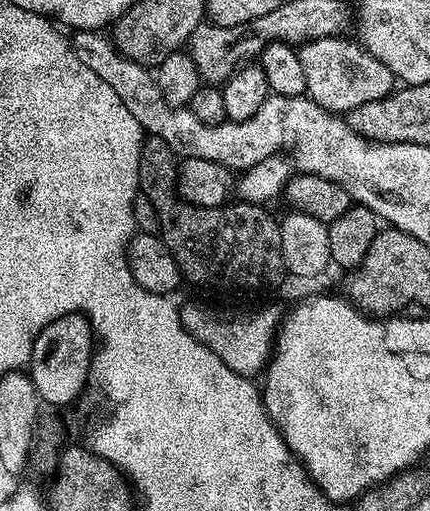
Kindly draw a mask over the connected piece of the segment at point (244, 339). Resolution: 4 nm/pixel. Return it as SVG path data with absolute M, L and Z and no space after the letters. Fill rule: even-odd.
M182 304L180 310L181 322L189 334L211 347L211 351L231 367L231 371L246 375L260 374L264 370L274 352L275 338L283 320L282 310L273 305L265 305L262 309L241 309L230 317L221 317L219 310L200 309L197 305Z

